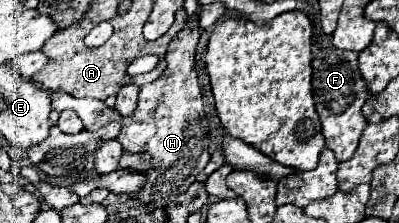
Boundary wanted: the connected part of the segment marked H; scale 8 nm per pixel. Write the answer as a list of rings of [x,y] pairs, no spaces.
[[[191,17],[183,29],[173,37],[169,43],[165,61],[167,67],[161,73],[159,79],[147,83],[141,87],[139,93],[139,105],[133,113],[133,117],[121,117],[115,109],[109,109],[99,99],[75,99],[67,93],[53,93],[53,107],[57,111],[73,109],[79,119],[83,121],[87,131],[93,131],[93,125],[99,129],[101,125],[107,125],[109,121],[117,121],[121,125],[121,133],[117,141],[131,153],[149,153],[153,157],[153,167],[147,171],[147,185],[141,193],[137,193],[137,199],[153,205],[153,207],[165,207],[175,201],[179,193],[183,193],[195,177],[203,171],[203,167],[209,161],[209,127],[203,113],[201,103],[201,89],[197,83],[197,71],[195,71],[195,49],[199,43],[199,17]]]

